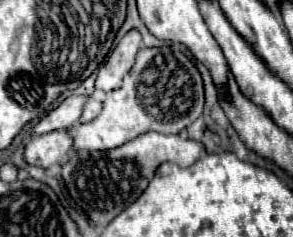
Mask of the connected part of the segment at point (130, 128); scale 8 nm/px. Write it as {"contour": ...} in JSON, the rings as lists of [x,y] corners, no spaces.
{"contour":[[[171,46],[141,48],[133,68],[123,78],[123,86],[107,92],[101,114],[87,124],[69,128],[69,132],[75,140],[75,150],[111,150],[149,130],[177,134],[203,114],[203,106],[203,80],[189,56]]]}

